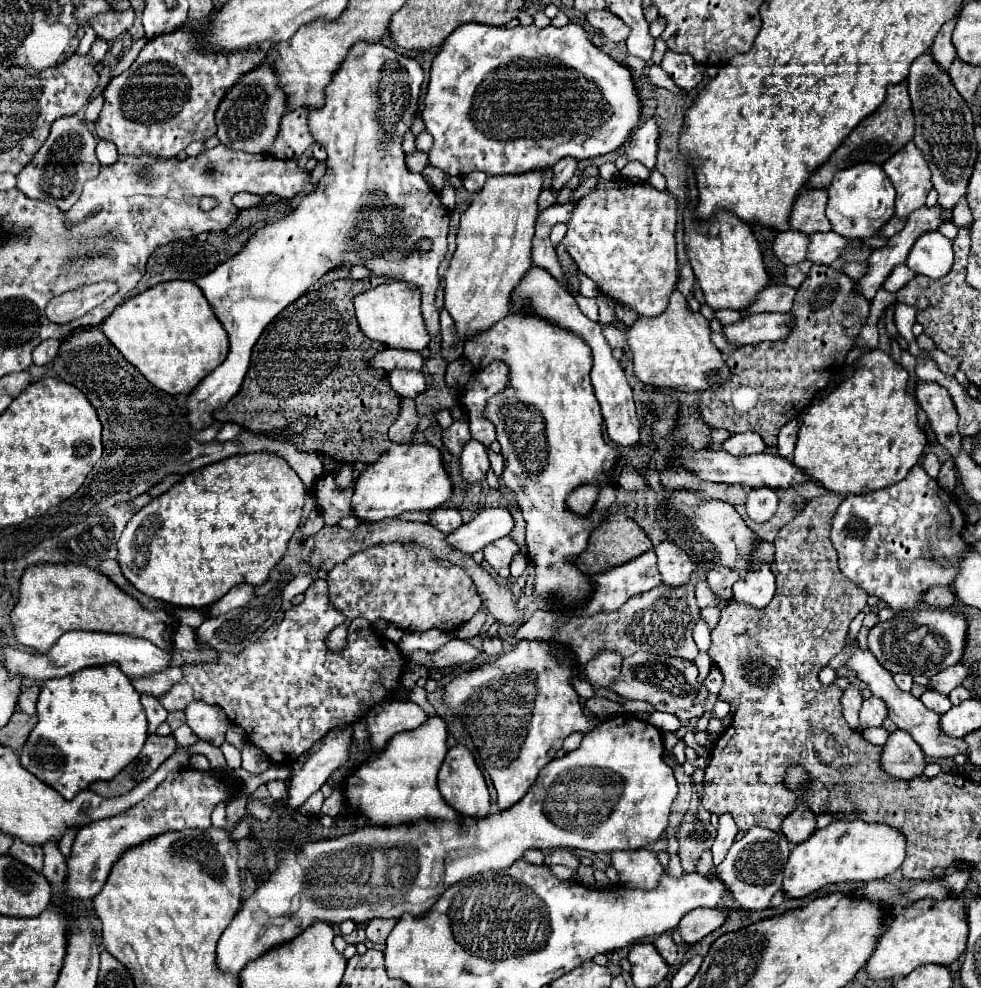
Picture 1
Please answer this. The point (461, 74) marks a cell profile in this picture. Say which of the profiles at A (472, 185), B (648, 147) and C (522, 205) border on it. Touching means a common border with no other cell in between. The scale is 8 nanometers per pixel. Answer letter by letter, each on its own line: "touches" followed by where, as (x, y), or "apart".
A: touches (475, 170)
B: touches (629, 136)
C: touches (516, 173)

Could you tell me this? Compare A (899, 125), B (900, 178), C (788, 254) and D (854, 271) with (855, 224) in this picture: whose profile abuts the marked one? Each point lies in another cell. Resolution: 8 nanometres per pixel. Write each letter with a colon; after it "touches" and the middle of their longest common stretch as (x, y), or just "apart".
A: touches (851, 166)
B: touches (892, 186)
C: apart
D: apart

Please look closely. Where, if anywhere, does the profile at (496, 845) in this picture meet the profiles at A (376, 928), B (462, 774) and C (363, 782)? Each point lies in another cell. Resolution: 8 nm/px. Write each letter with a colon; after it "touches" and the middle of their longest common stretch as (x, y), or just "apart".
A: touches (381, 917)
B: touches (476, 817)
C: touches (417, 822)

